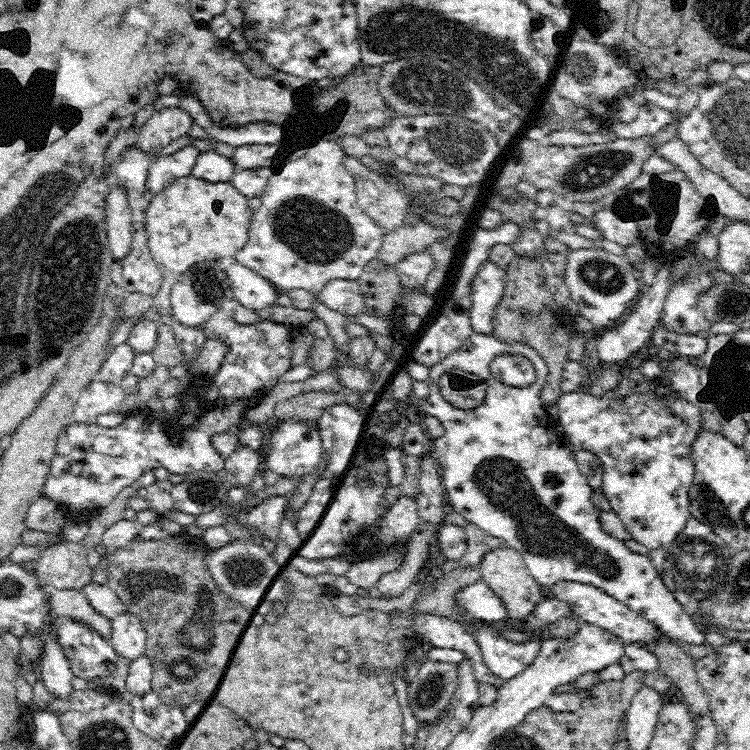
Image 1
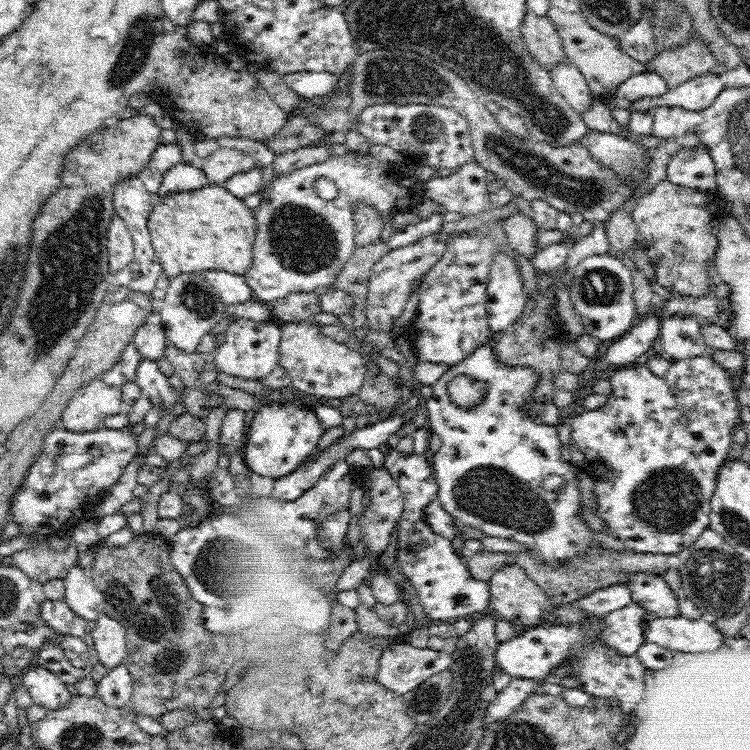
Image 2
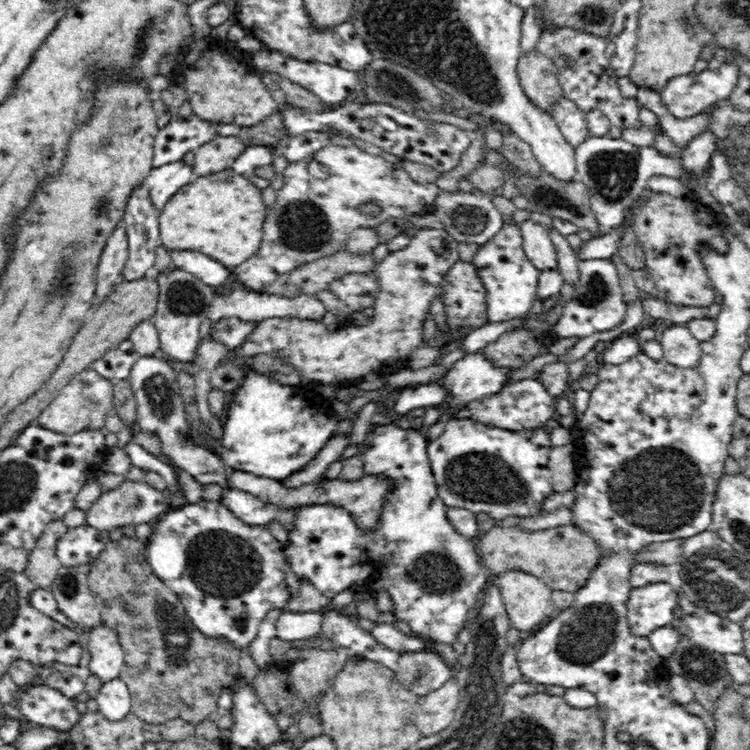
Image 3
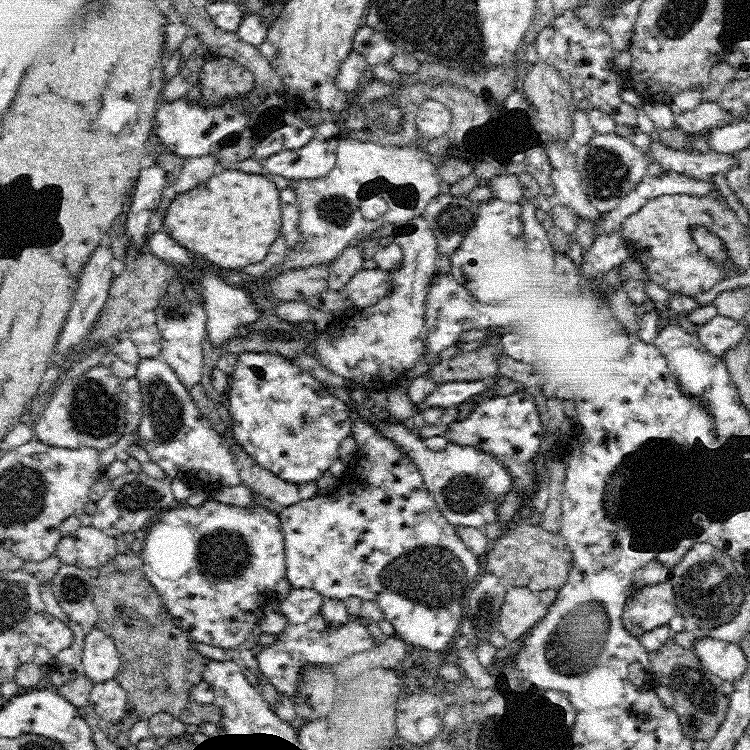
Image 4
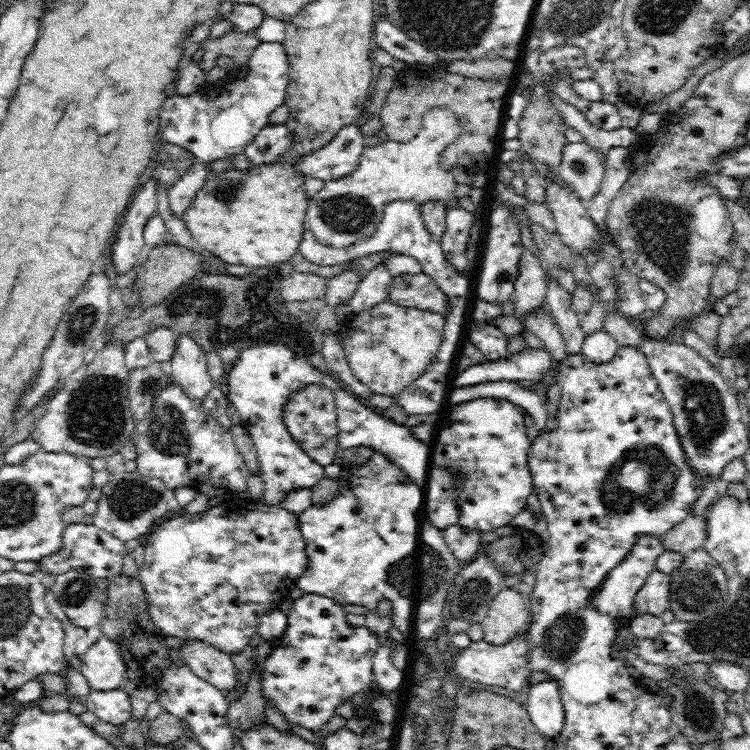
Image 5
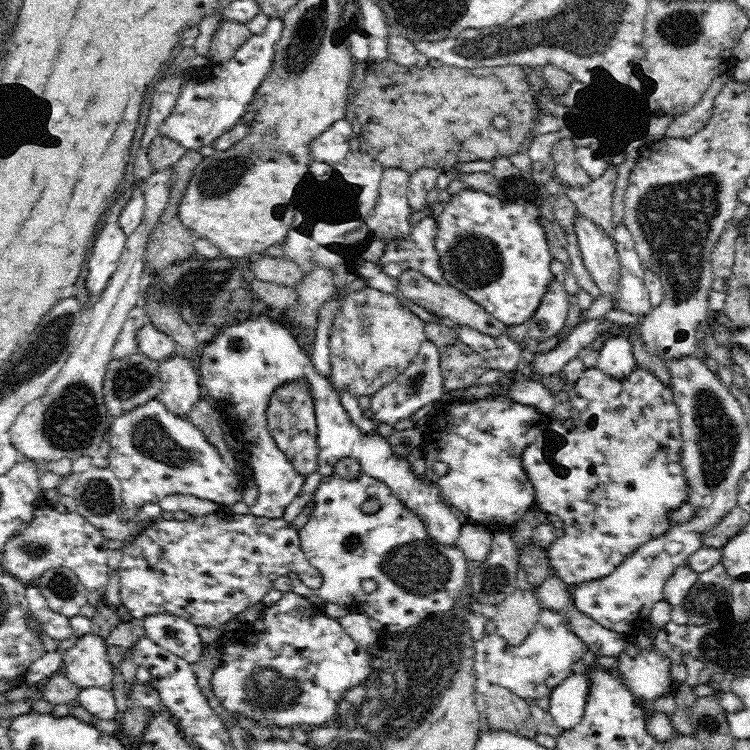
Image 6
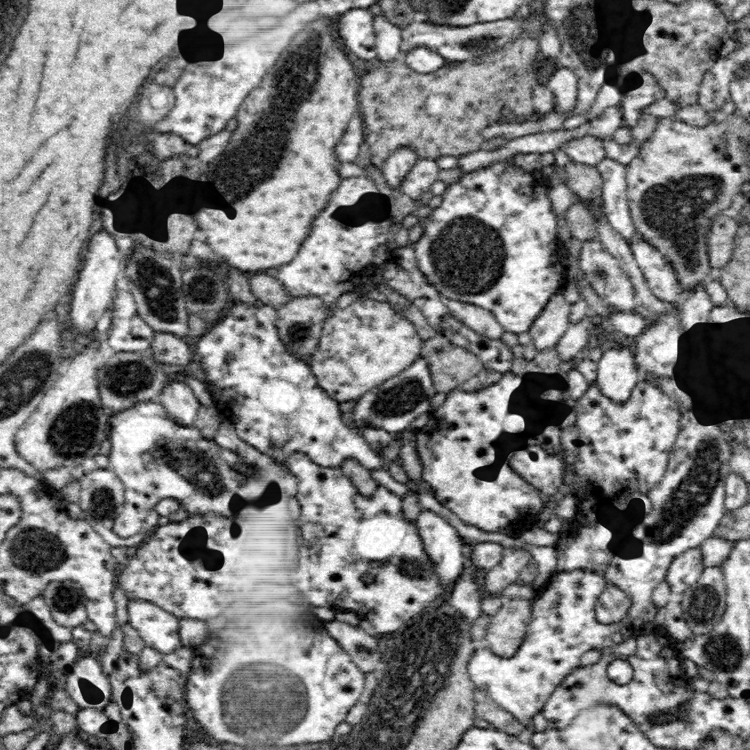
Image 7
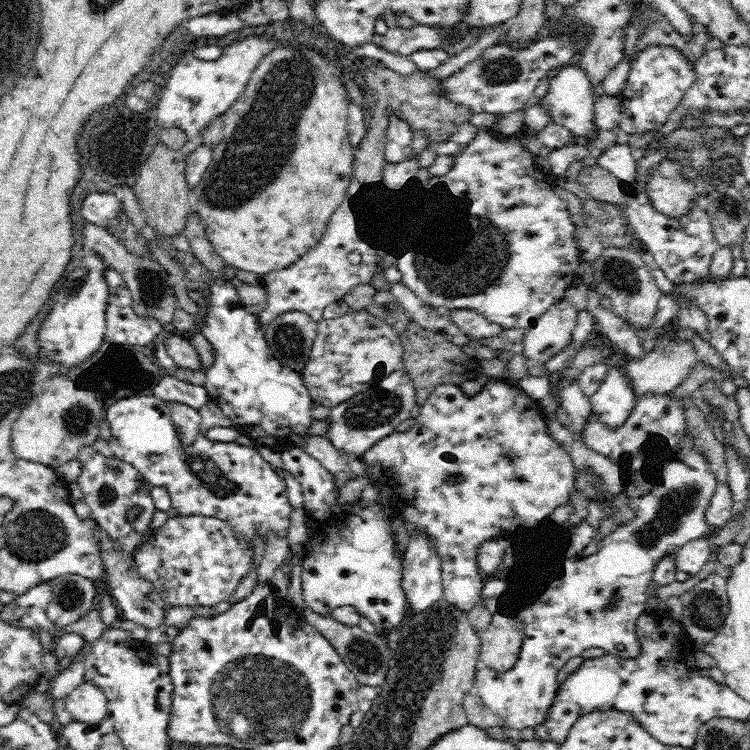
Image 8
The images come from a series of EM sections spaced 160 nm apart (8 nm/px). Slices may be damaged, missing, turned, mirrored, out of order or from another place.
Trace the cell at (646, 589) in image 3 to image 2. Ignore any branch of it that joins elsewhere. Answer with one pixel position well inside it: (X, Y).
(623, 632)

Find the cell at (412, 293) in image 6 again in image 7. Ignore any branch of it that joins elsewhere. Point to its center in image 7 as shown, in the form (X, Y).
(480, 320)

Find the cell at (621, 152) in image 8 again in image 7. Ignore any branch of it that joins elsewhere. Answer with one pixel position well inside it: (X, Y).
(615, 205)

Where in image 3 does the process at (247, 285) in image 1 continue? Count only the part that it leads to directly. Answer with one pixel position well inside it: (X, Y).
(211, 273)

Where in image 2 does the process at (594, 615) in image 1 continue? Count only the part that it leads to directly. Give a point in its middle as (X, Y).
(682, 635)

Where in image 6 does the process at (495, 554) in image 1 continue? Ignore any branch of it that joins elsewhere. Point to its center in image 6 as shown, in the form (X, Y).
(516, 617)

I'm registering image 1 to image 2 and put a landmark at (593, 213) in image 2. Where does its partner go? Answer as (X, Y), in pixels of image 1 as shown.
(578, 205)

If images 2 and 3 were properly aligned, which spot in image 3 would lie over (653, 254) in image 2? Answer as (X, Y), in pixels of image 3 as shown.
(654, 261)

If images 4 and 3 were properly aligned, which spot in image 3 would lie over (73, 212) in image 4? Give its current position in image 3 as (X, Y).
(84, 214)

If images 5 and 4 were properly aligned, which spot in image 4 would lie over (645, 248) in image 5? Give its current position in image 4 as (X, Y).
(661, 251)

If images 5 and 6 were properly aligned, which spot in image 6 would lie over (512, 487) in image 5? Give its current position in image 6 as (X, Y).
(521, 486)

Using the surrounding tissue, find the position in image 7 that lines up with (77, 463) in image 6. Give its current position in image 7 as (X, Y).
(88, 466)

